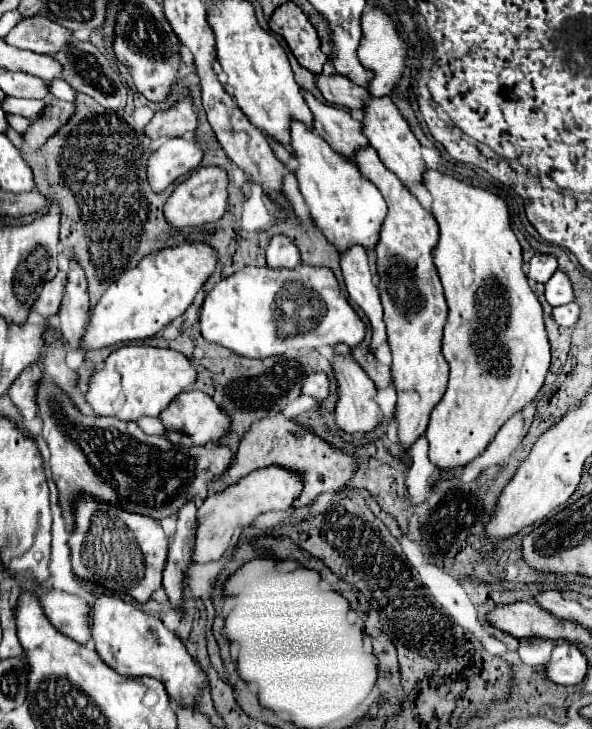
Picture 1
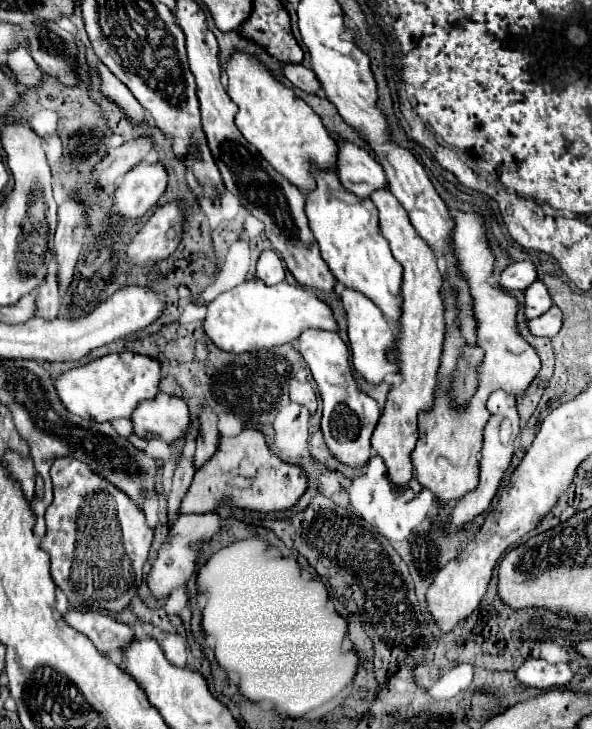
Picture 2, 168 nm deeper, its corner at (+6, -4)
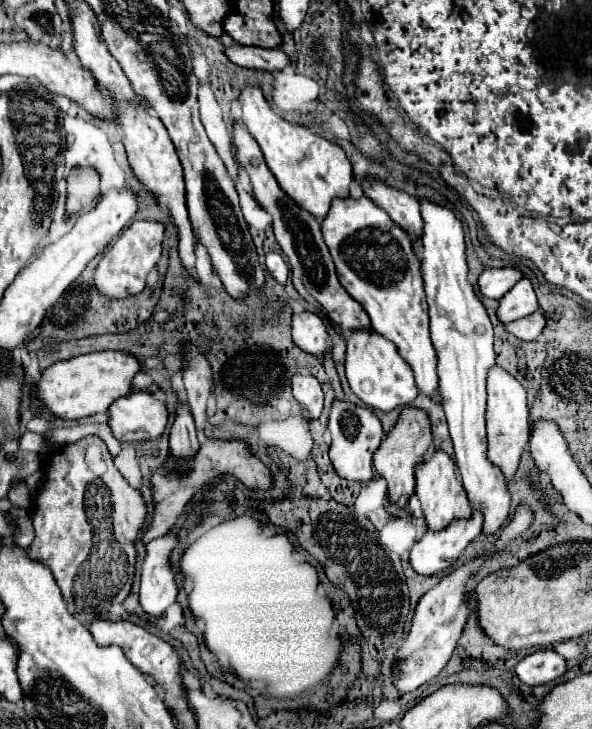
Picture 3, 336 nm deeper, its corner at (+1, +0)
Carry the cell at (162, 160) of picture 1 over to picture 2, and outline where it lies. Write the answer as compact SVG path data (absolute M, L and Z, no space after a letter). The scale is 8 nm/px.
M138 164L132 168L114 190L112 210L108 218L118 216L120 220L142 218L158 198L164 194L168 184L168 170L164 164Z

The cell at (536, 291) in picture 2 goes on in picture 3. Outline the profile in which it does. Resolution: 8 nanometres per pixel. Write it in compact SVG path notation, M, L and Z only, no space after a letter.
M523 278L521 282L517 282L517 286L513 286L513 290L509 290L509 294L505 294L501 298L497 316L503 324L509 324L509 322L525 318L537 310L539 310L539 302L537 302L533 284L529 278Z

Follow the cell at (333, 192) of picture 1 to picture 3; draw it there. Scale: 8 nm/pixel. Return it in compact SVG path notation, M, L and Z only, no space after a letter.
M343 198L331 202L331 210L321 222L321 234L329 246L341 286L365 308L373 330L397 344L399 354L411 364L421 392L441 402L437 394L437 354L429 338L421 268L403 228L377 204Z

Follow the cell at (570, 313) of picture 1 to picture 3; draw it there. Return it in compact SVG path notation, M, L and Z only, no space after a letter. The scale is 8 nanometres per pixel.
M537 310L537 312L529 314L529 316L521 318L521 320L515 320L511 324L507 324L505 328L511 334L515 334L517 338L527 340L527 342L533 342L533 340L537 340L541 336L541 330L545 326L547 326L547 318L545 318L545 314L541 310Z

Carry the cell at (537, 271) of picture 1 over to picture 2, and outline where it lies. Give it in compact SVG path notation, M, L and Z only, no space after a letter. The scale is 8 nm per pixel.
M512 262L502 274L500 274L500 286L508 292L524 290L536 280L536 268L532 262Z

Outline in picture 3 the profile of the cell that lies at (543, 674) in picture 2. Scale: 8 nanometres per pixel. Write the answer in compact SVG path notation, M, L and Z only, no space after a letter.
M537 650L535 654L525 656L517 666L515 672L521 682L529 686L547 684L551 680L557 680L567 670L565 660L555 650Z

